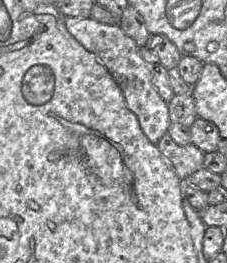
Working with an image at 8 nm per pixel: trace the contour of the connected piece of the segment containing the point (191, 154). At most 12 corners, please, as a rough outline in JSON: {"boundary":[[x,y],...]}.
{"boundary":[[166,133],[156,146],[181,180],[203,168],[205,153]]}

